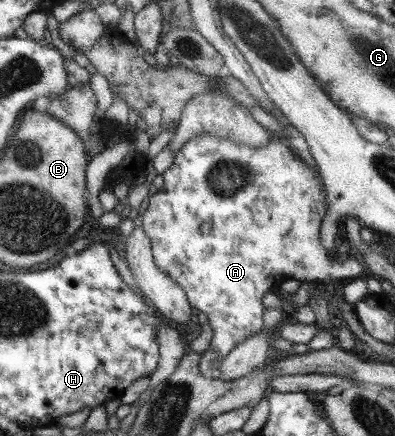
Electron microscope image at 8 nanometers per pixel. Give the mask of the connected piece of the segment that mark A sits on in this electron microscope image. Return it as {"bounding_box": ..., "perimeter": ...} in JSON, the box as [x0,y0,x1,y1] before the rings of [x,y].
{"bounding_box":[141,134,362,374],"perimeter":[[[198,134],[189,139],[176,152],[173,164],[161,174],[163,178],[163,193],[153,192],[151,198],[145,203],[141,210],[141,229],[147,234],[152,246],[152,256],[155,258],[156,265],[165,274],[168,274],[175,283],[180,286],[187,294],[189,305],[193,306],[196,312],[201,312],[207,317],[206,323],[212,330],[210,346],[217,352],[219,359],[213,364],[212,374],[217,370],[217,362],[228,354],[232,348],[239,345],[243,340],[248,339],[251,335],[259,332],[261,328],[261,296],[269,293],[273,286],[279,287],[284,280],[295,279],[300,282],[317,282],[327,283],[336,279],[356,279],[362,272],[362,266],[354,258],[347,258],[342,264],[337,262],[329,262],[325,256],[325,247],[320,242],[320,223],[326,213],[327,200],[325,199],[325,190],[321,183],[317,169],[305,163],[303,160],[297,160],[293,156],[293,151],[287,148],[281,142],[273,142],[272,138],[263,146],[252,146],[247,144],[236,144],[228,138],[220,138],[220,136],[209,136],[206,134]]]}

